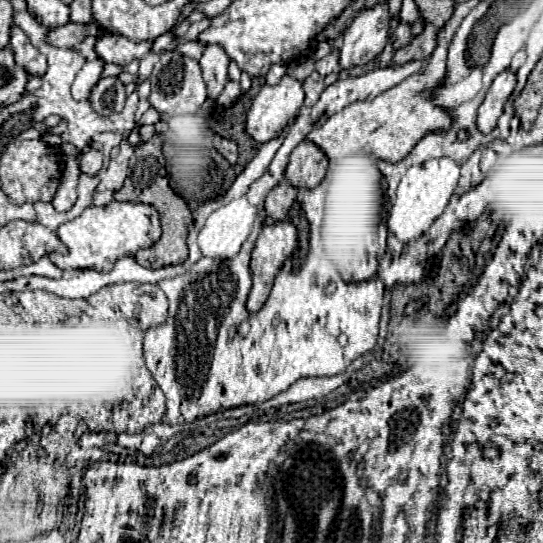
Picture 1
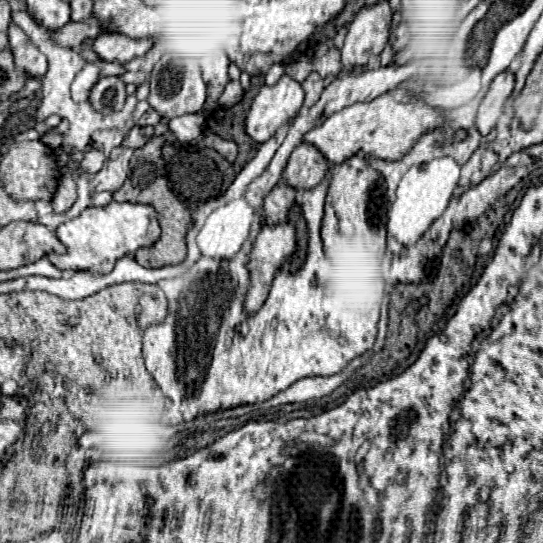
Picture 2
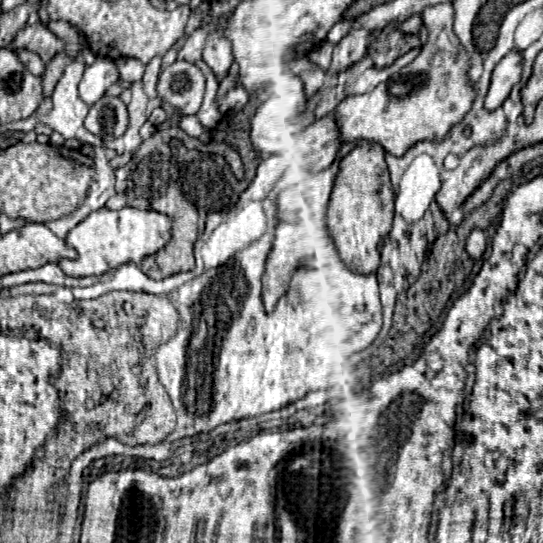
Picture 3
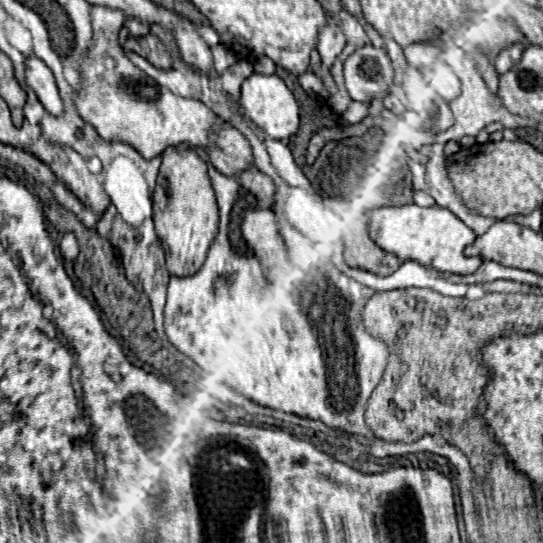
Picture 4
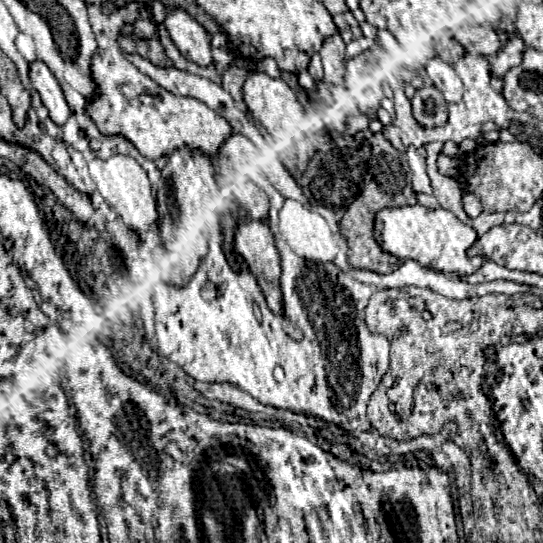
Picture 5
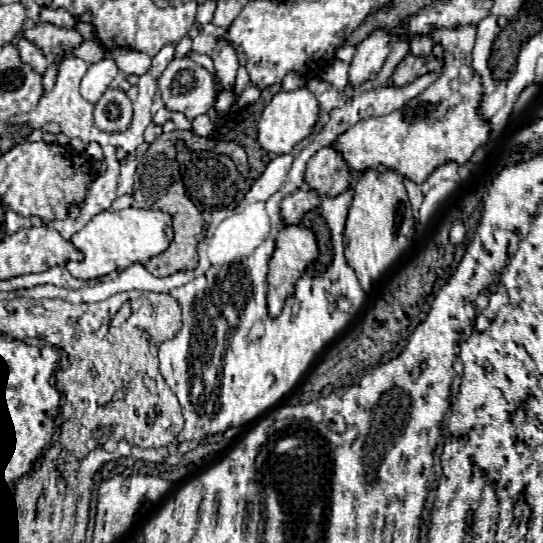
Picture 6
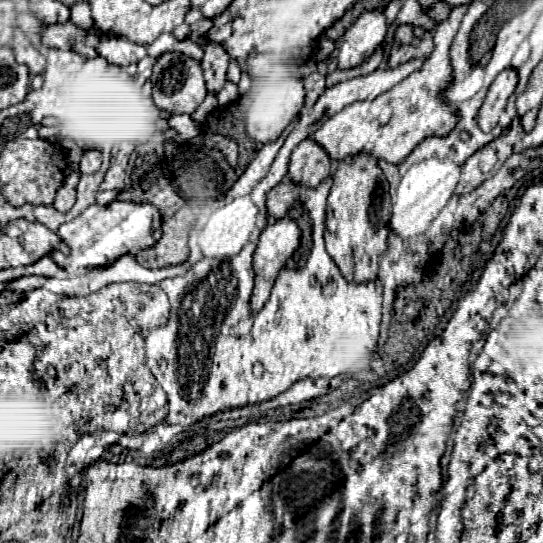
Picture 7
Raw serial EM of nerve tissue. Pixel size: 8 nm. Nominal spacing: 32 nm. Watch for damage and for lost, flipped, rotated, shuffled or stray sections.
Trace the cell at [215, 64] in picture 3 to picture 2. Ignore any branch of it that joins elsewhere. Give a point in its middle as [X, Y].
[214, 63]

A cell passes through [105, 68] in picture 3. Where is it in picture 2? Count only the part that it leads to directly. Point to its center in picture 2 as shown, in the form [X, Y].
[81, 86]

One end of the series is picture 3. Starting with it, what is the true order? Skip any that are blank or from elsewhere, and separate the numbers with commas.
3, 4, 6, 5, 7, 1, 2

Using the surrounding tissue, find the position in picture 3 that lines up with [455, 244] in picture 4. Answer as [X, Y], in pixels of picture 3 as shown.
[84, 247]

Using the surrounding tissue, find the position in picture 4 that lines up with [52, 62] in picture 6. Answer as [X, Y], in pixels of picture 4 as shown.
[489, 63]

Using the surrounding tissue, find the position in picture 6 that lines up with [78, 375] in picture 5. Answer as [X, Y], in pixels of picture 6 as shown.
[443, 359]

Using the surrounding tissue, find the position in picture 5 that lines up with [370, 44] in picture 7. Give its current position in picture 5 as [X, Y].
[178, 39]

